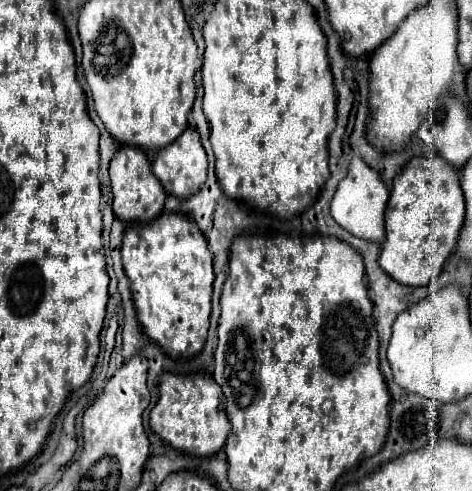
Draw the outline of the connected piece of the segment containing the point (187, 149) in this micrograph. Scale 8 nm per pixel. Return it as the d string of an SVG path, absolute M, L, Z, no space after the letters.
M187 127L177 141L173 141L167 147L157 151L157 157L153 161L153 173L157 175L161 185L167 189L167 193L171 193L179 199L187 199L197 189L201 189L201 185L205 183L205 175L207 175L207 155L205 155L201 137L195 131L195 127Z

